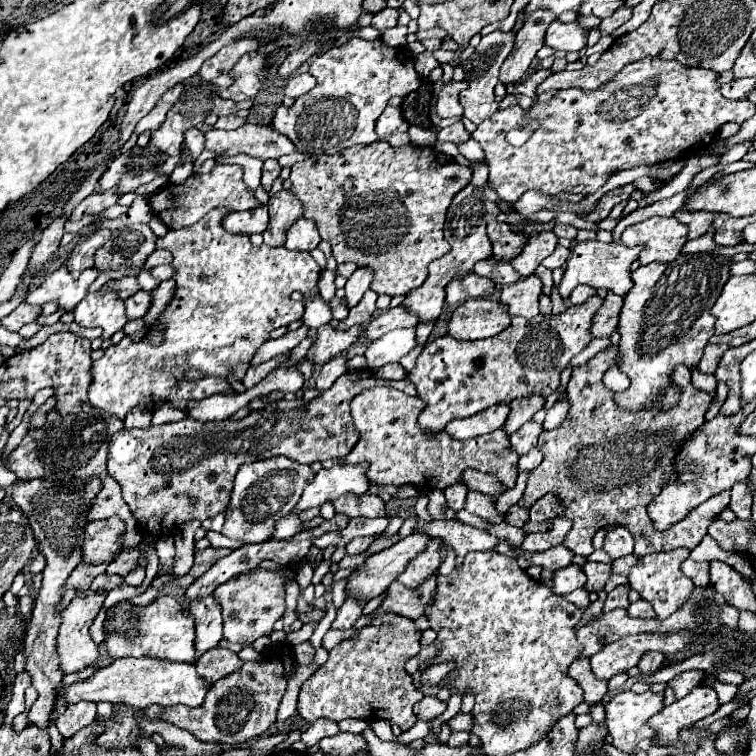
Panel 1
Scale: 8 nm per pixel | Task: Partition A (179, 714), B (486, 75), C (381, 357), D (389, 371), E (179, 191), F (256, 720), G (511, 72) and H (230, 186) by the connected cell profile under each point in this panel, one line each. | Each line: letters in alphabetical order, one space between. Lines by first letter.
A F
B
C
D
E H
G

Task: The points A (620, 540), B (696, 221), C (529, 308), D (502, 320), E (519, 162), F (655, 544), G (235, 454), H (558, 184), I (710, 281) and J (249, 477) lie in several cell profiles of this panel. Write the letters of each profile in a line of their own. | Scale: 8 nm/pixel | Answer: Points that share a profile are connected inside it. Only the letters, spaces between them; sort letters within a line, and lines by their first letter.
A
B
C
D
E H
F
G
I
J

